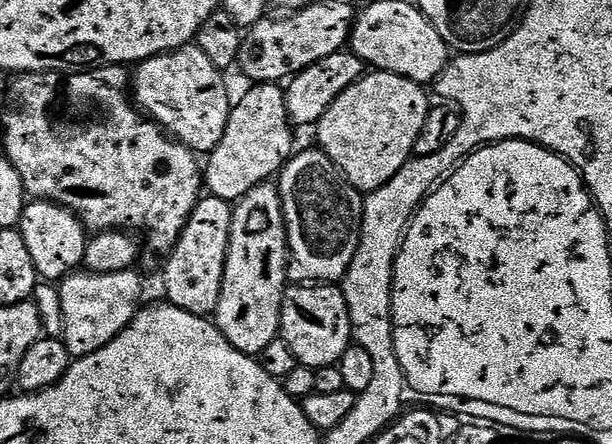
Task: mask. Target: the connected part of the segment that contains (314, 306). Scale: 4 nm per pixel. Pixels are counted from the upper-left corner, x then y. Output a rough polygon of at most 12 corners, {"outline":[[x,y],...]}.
{"outline":[[291,285],[279,333],[300,365],[352,346],[339,285]]}

